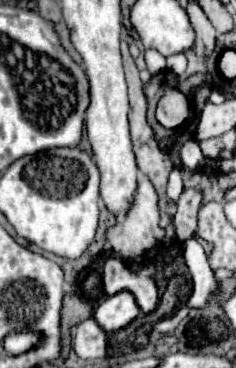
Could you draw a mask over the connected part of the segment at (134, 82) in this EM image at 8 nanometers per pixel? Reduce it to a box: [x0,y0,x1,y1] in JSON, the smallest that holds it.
[122,41,176,227]

